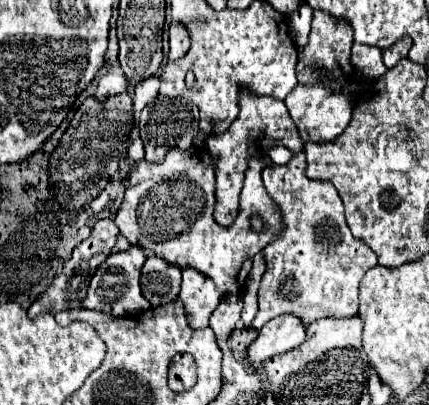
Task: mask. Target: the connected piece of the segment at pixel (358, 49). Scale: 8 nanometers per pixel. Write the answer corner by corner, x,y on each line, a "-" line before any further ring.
356,42
352,48
352,64
362,70
364,76
380,78
386,72
386,66
382,62
382,50
378,46
368,46

